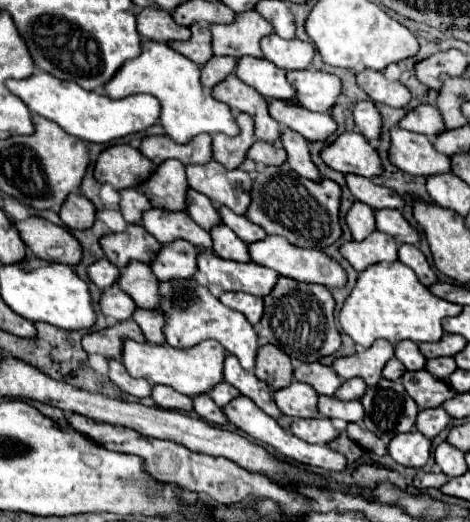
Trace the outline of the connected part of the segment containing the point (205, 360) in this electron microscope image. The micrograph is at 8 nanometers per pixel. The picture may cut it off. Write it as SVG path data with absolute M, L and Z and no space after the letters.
M125 340L121 362L125 364L127 372L133 378L145 378L149 384L165 384L185 396L197 396L197 394L209 394L213 386L223 382L225 354L227 354L225 348L215 340L205 340L199 346L193 346L189 350L177 350L169 344L157 346L149 342L139 344L133 340Z

